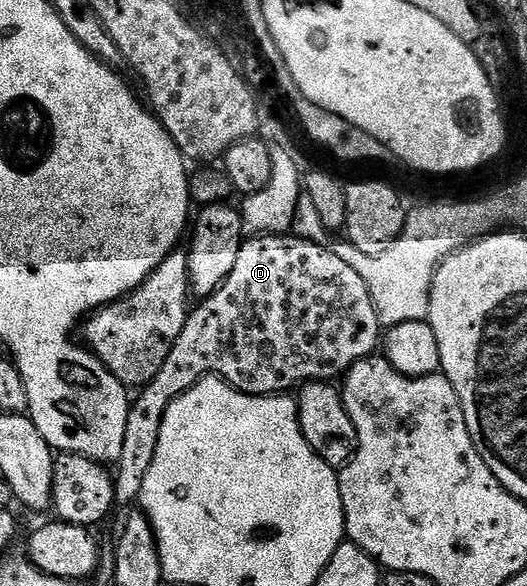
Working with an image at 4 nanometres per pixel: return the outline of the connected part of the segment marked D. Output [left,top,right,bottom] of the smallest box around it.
[113,234,383,504]

